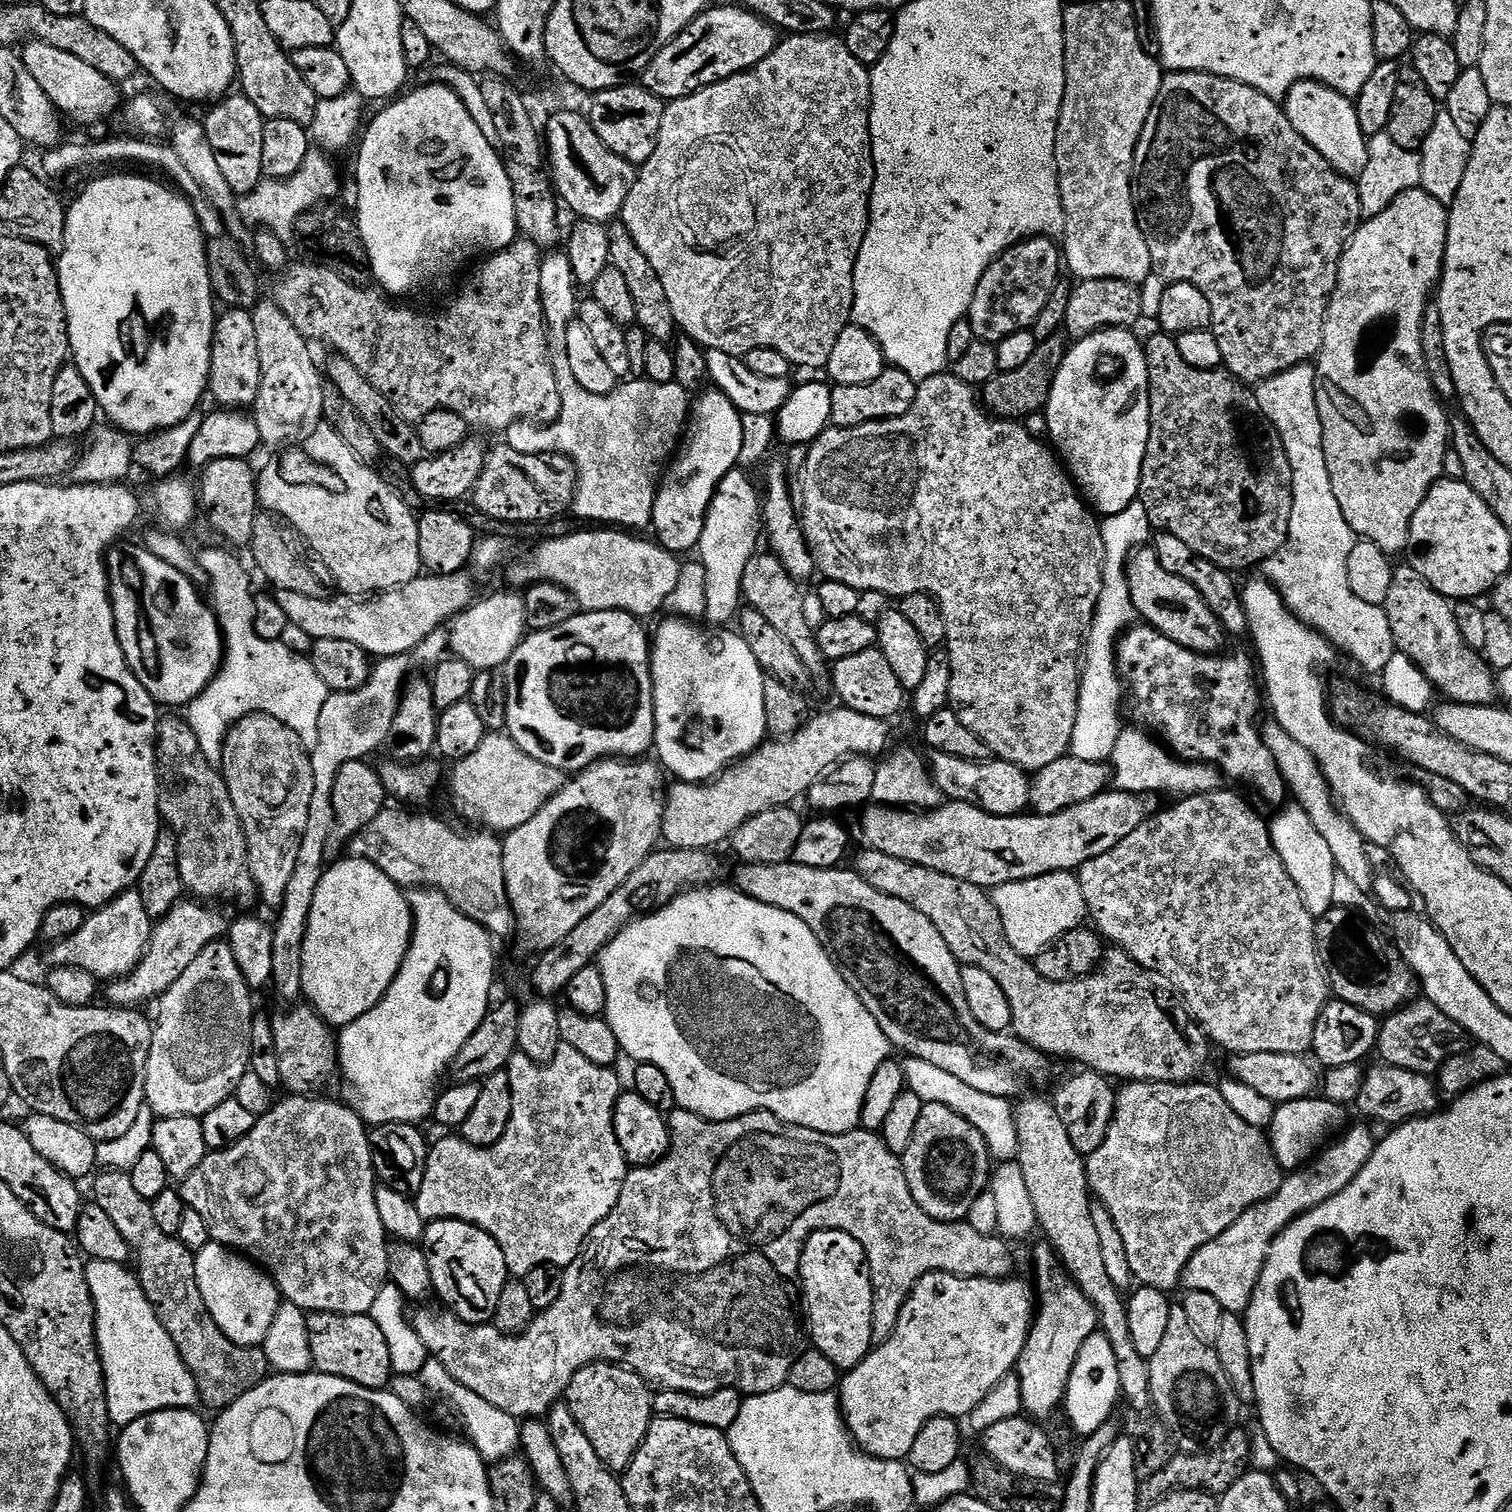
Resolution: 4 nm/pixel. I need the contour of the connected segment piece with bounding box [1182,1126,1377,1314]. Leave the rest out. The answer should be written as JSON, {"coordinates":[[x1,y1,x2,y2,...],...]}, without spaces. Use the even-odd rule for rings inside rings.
{"coordinates":[[1367,1126,1349,1127,1339,1139,1329,1143,1311,1163,1285,1175,1284,1185,1278,1190,1278,1194,1246,1210,1246,1214,1242,1214,1242,1218,1238,1218,1238,1222,1230,1226,1230,1230,1218,1234,1214,1242,1206,1242,1206,1246,1199,1248,1184,1268,1183,1287,1188,1292,1214,1294,1214,1298,1222,1302,1226,1312,1247,1312,1248,1303,1258,1286,1258,1278,1262,1274,1264,1263,1270,1254,1270,1246,1276,1241,1276,1236,1302,1213,1314,1210,1314,1206,1346,1190,1346,1186,1350,1186,1350,1182,1358,1178,1362,1166,1370,1162,1376,1145]]}

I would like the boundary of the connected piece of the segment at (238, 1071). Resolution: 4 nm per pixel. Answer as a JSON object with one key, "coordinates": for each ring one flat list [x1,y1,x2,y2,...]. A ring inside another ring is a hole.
{"coordinates":[[226,942,206,946,190,967,183,972,182,978,170,986,158,1001,160,1013,154,1016,152,1045,146,1062,144,1079,144,1098,152,1108,156,1118,165,1116,195,1116,202,1118,214,1106,233,1099,242,1074,252,1067,252,996,248,984,234,962,234,954]]}

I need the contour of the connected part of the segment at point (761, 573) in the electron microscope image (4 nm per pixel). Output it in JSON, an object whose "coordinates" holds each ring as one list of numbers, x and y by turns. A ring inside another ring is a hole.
{"coordinates":[[757,554,750,558,750,562,746,562,742,578,743,599,747,607,765,615,766,622,770,622,770,626,774,626,774,630,778,630,778,634,782,634,782,638,786,638,786,642,794,646,794,654,802,658,802,666,806,666,806,670,813,677,827,677,830,672,830,664,825,660,818,646,814,624,808,621,809,613,804,606,805,593,800,592,801,585,786,570,786,566,782,566,777,556,775,554,767,555]]}

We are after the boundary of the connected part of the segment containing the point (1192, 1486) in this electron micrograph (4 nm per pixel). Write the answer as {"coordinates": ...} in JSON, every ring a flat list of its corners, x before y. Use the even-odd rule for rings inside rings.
{"coordinates":[[1234,1430,1221,1444,1211,1450,1199,1452,1177,1451,1171,1458,1170,1464,1160,1473,1156,1473,1142,1481,1140,1485,1140,1498,1138,1501,1141,1509,1147,1510,1151,1504,1157,1504,1169,1492,1177,1490,1198,1490,1223,1494,1249,1471,1251,1460,1252,1437,1246,1431]]}

